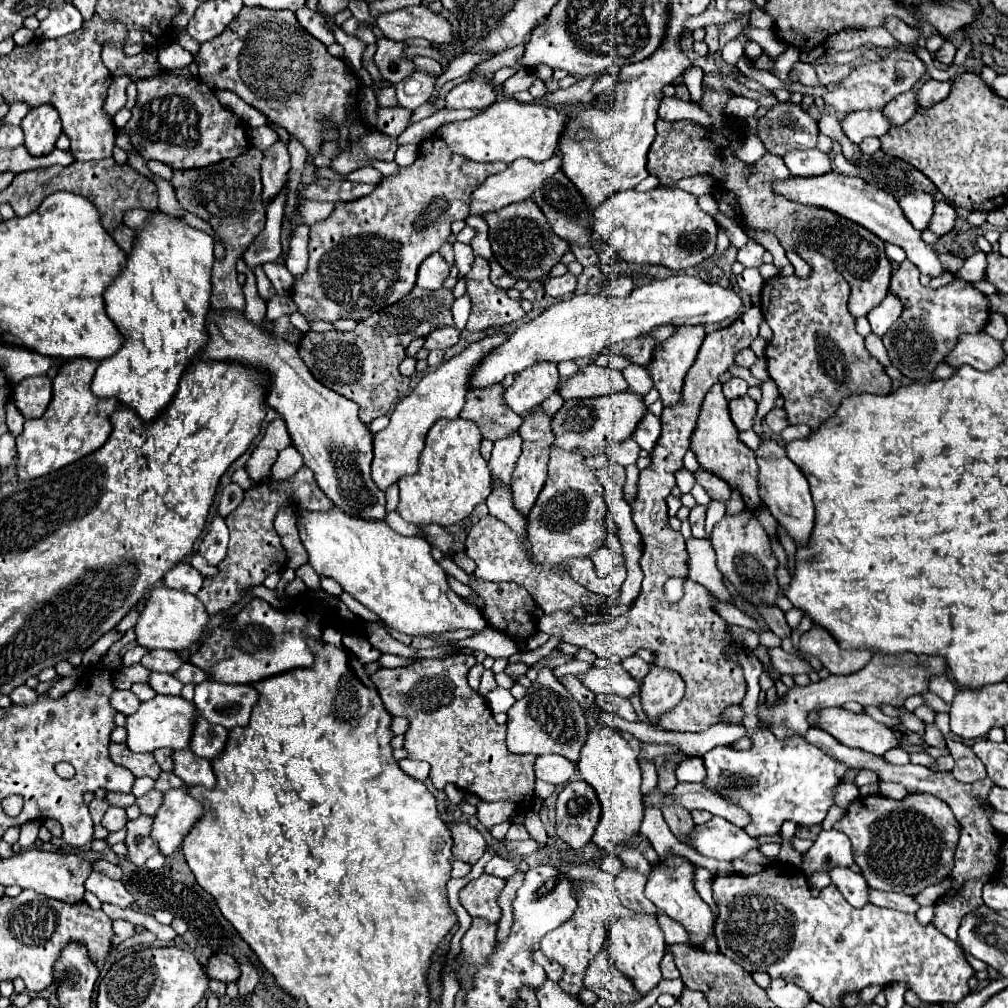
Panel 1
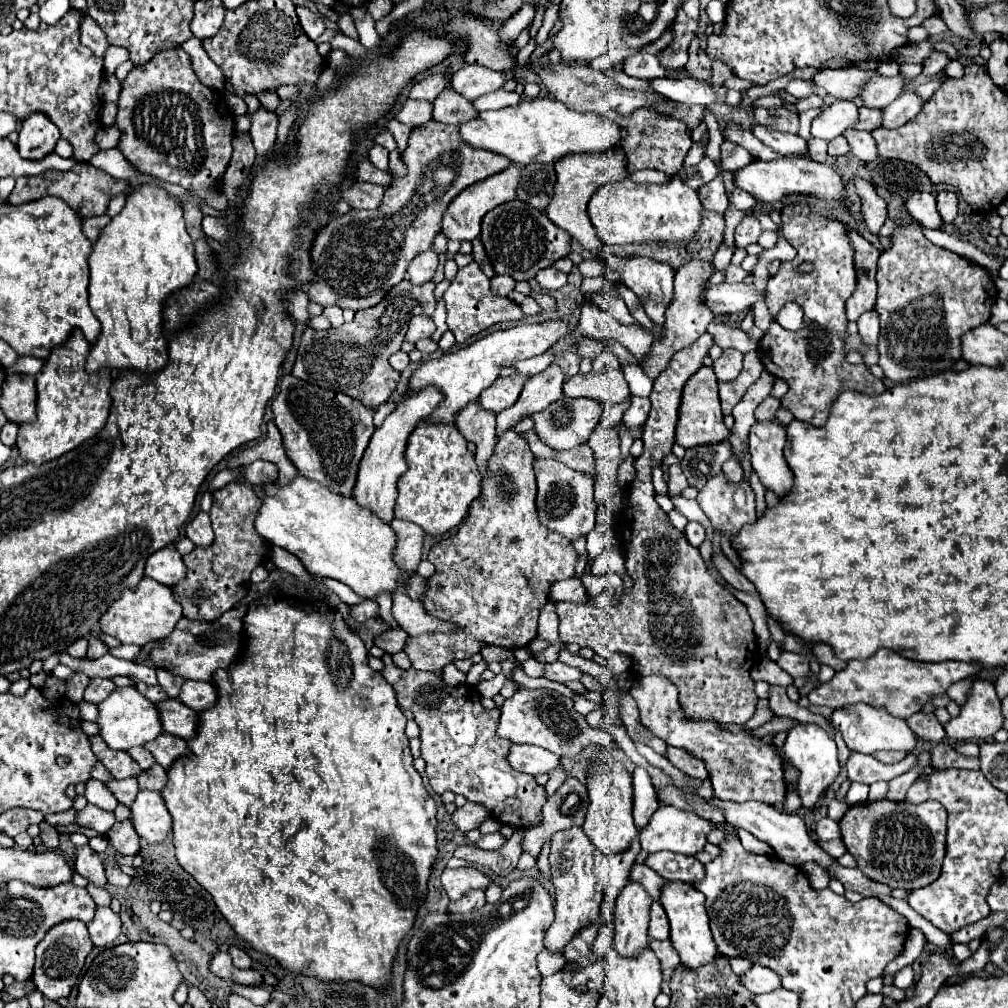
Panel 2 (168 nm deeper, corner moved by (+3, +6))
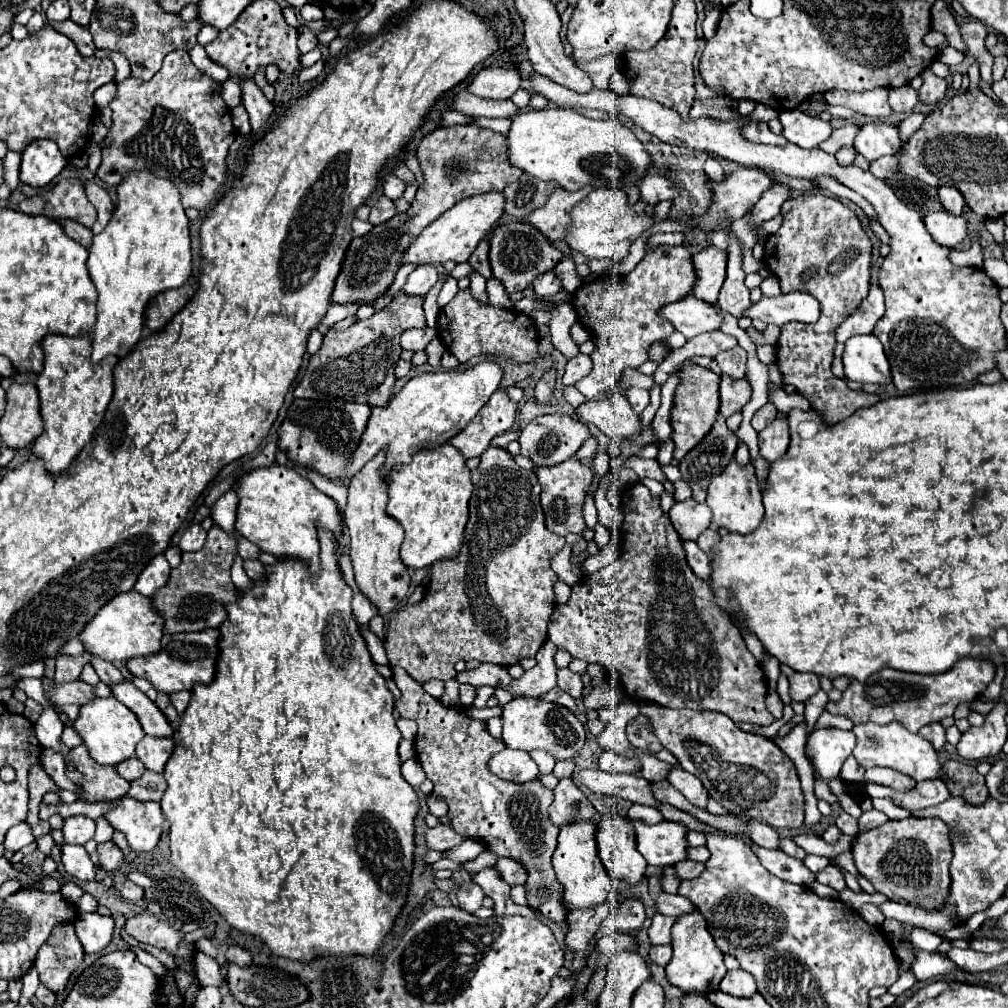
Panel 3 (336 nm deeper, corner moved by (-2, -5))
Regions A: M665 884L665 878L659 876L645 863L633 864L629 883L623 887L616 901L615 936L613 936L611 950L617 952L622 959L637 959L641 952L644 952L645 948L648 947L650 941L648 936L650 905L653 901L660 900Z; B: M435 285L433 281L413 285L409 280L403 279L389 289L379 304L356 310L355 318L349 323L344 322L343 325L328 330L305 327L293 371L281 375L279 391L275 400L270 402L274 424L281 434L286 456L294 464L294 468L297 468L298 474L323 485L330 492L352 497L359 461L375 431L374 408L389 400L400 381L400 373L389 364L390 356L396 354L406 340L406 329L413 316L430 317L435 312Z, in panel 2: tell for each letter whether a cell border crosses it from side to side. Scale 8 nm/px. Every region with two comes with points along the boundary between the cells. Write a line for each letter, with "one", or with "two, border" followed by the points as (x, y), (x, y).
A: two, border (630, 879), (637, 882), (644, 892), (654, 900)
B: two, border (290, 374), (318, 387), (341, 391), (373, 409)

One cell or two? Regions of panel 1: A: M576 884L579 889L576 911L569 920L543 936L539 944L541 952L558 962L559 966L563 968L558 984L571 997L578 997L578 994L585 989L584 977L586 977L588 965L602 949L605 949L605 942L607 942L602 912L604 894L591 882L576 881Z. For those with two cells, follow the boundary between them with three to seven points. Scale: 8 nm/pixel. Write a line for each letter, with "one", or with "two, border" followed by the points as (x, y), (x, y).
A: one

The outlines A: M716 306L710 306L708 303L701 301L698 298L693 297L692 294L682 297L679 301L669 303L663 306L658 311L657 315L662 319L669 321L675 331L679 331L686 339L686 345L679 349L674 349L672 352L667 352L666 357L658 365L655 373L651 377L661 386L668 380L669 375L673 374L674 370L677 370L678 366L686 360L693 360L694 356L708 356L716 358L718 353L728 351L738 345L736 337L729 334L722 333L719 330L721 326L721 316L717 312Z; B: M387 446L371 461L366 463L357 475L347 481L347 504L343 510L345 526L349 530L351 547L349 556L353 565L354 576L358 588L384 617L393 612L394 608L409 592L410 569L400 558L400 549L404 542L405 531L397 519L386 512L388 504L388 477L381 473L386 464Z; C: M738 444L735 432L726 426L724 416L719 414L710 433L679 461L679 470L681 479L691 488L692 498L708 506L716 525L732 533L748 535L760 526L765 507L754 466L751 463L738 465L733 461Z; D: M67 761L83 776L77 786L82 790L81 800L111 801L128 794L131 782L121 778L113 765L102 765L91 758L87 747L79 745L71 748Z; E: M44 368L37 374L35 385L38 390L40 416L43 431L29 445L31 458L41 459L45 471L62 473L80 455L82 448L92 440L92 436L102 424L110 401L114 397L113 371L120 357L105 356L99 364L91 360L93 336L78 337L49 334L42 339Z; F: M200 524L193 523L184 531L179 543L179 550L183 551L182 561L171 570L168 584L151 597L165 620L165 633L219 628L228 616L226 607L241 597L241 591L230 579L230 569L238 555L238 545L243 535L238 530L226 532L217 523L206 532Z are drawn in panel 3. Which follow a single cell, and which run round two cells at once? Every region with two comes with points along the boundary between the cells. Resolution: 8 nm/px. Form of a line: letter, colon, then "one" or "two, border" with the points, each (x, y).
A: two, border (718, 330), (704, 331), (687, 340)
B: one
C: two, border (732, 460), (723, 468), (720, 474), (715, 475), (709, 481), (705, 502)
D: one
E: one
F: two, border (207, 532), (204, 545), (198, 551), (183, 552)

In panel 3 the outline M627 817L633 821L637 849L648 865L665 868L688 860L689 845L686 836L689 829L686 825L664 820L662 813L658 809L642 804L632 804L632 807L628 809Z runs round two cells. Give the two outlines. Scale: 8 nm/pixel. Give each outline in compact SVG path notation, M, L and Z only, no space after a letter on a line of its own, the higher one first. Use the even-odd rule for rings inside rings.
M632 804L632 807L628 809L627 817L633 822L639 821L644 825L653 825L664 820L662 813L658 809L642 804Z
M662 820L653 825L633 822L637 849L648 865L674 866L688 860L688 835L686 825Z

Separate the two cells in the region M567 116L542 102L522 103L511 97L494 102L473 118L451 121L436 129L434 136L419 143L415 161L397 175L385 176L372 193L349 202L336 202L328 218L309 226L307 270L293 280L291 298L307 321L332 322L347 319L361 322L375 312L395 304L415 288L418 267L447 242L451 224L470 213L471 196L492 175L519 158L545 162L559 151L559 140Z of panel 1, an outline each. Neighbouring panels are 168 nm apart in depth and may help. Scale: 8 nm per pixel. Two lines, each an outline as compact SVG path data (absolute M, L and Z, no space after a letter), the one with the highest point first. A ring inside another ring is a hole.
M511 97L494 102L473 118L451 121L436 129L435 135L444 141L453 154L477 163L504 162L512 164L519 158L545 162L559 151L559 140L567 125L567 116L542 102L522 103Z
M436 135L419 143L415 161L397 175L385 176L372 193L349 202L336 202L328 218L309 226L307 270L293 280L291 298L307 321L332 322L347 319L361 322L375 312L395 304L415 288L418 267L447 242L451 224L470 213L471 196L492 175L507 167L504 162L477 163L453 154Z

